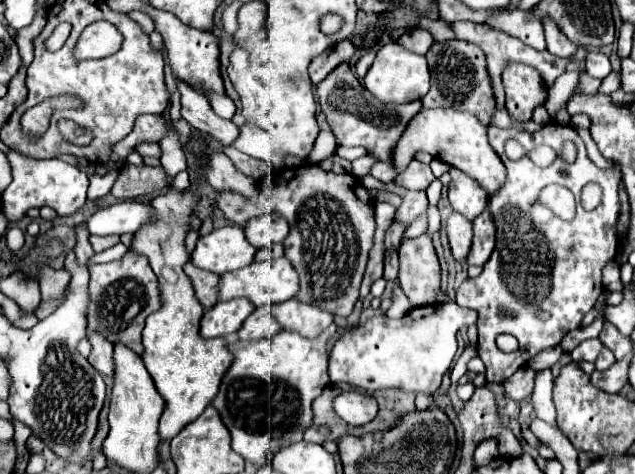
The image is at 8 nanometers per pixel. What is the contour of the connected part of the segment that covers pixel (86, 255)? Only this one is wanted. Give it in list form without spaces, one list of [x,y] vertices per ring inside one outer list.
[[[77,225],[77,245],[75,245],[75,255],[77,255],[77,265],[81,267],[89,267],[89,259],[93,257],[93,249],[87,241],[89,233],[85,233],[85,225]]]

